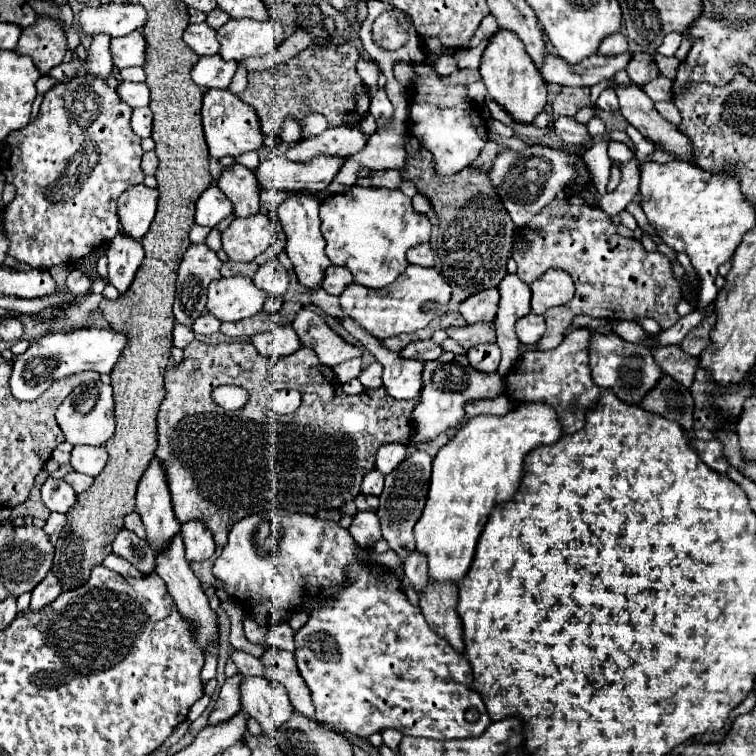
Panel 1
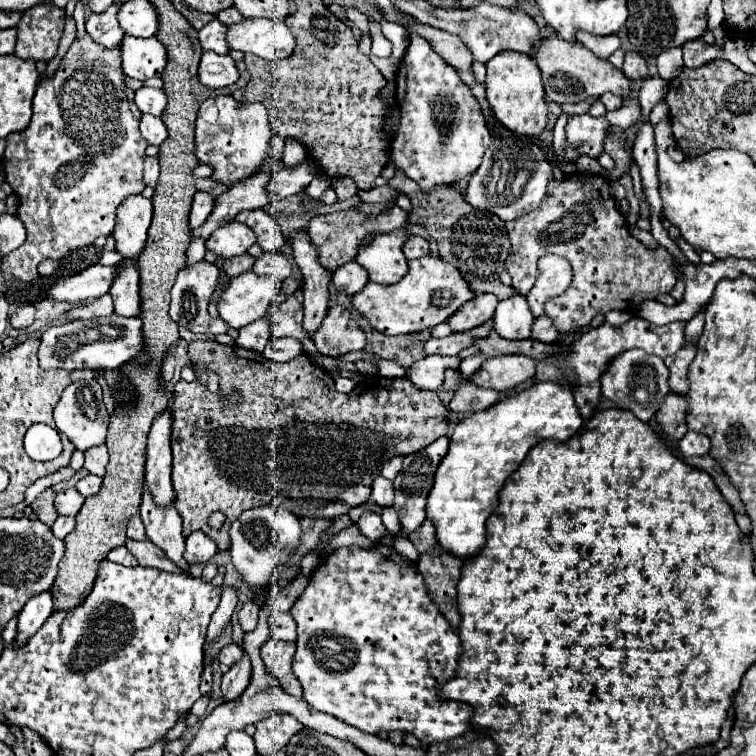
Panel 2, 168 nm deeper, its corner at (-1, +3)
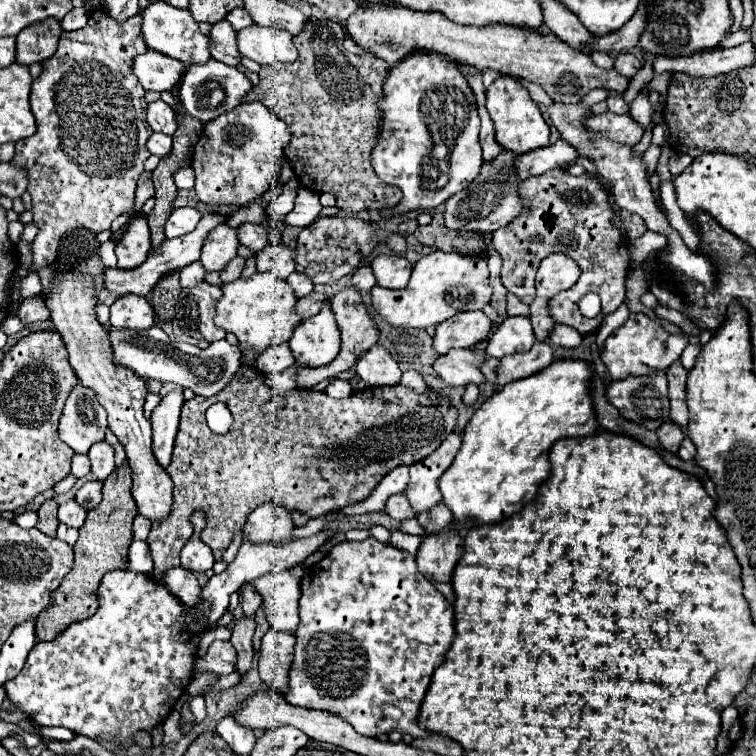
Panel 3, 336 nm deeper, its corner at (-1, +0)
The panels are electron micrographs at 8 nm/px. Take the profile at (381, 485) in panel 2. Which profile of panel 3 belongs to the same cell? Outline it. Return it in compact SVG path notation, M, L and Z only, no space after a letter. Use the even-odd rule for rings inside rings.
M395 494L395 496L389 496L387 498L387 504L385 504L385 514L389 514L391 518L395 520L405 520L405 518L415 518L407 498L403 494Z

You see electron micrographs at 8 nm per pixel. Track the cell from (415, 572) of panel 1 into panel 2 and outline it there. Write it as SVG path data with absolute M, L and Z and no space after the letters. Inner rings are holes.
M425 519L413 533L409 533L409 539L411 539L411 543L417 547L419 553L425 553L427 549L431 549L431 547L437 543L433 521Z

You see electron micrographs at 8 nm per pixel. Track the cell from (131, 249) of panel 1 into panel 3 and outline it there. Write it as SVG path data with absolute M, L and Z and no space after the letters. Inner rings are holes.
M127 294L111 304L109 324L117 328L133 328L133 330L151 328L155 324L155 312L145 296Z

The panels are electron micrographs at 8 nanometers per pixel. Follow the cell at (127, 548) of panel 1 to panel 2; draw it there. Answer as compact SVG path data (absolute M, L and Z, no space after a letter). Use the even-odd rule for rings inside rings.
M149 539L147 541L127 541L127 549L139 559L141 567L151 567L151 569L163 569L167 573L183 573L179 565L175 565L159 547L155 547Z

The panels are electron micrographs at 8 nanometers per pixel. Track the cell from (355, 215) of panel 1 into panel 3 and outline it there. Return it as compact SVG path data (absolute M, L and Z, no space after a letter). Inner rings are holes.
M379 254L371 260L377 286L383 288L405 288L411 276L411 262L397 254Z

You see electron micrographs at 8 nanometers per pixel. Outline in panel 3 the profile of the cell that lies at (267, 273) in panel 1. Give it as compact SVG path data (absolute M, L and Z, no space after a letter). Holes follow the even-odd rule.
M269 244L257 254L257 272L275 272L279 278L287 278L295 270L295 250Z

